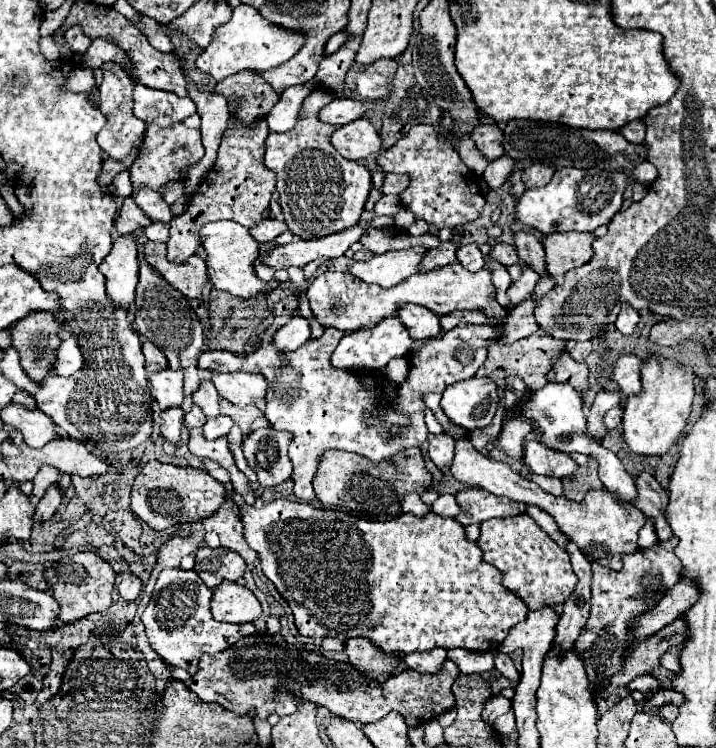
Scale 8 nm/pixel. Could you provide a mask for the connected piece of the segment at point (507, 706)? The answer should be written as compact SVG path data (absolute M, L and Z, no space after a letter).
M496 695L492 697L486 705L484 705L484 721L488 721L490 725L494 725L494 719L500 717L502 713L508 713L512 709L512 703L502 697L502 695Z

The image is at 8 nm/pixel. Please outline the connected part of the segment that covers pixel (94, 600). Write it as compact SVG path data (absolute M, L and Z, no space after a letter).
M76 553L60 559L54 567L44 571L44 579L52 591L52 597L60 605L58 619L64 623L74 623L96 611L106 611L112 605L114 589L114 571L112 567L96 553Z

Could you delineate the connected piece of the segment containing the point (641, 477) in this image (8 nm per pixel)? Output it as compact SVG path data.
M642 471L634 477L638 497L632 501L634 507L638 507L648 519L654 521L654 529L658 533L660 541L668 541L672 537L672 531L668 529L668 523L664 521L664 509L668 505L668 493L660 487L660 483L648 473Z

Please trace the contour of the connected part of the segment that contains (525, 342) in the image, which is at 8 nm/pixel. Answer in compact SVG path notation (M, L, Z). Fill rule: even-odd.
M528 335L512 345L502 345L498 341L492 341L490 343L490 353L484 361L484 365L478 369L478 377L490 377L496 387L498 387L498 395L504 397L504 391L506 391L506 383L504 379L510 377L510 375L518 375L522 377L522 381L530 387L530 389L540 389L540 385L546 385L546 379L544 379L544 373L552 367L552 361L556 361L556 357L560 357L560 353L564 351L564 343L566 341L556 341L554 337L548 337L548 335Z

